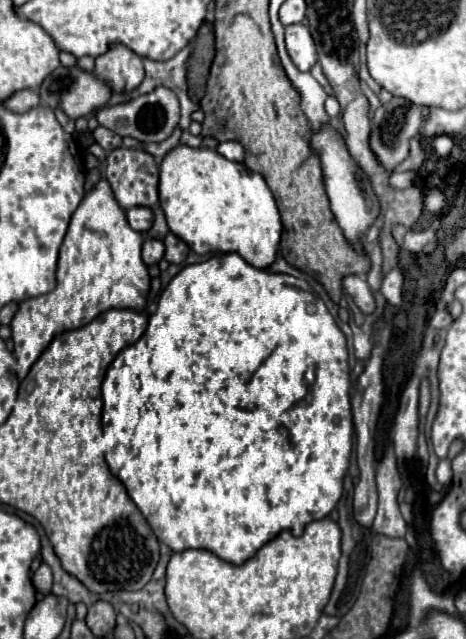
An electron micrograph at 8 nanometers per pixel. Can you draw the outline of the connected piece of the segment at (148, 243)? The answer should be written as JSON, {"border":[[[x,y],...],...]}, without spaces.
{"border":[[[146,239],[142,247],[142,259],[146,265],[158,263],[164,255],[164,241],[162,239]]]}

